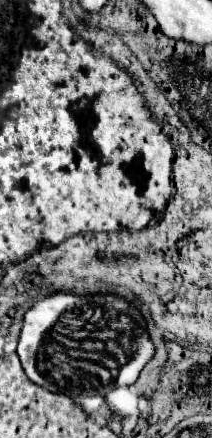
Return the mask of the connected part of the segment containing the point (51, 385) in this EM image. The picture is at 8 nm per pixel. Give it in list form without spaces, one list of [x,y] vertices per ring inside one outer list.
[[[54,293],[26,311],[16,353],[32,383],[52,393],[88,397],[134,383],[154,347],[142,315],[124,299],[110,293],[82,297]]]

